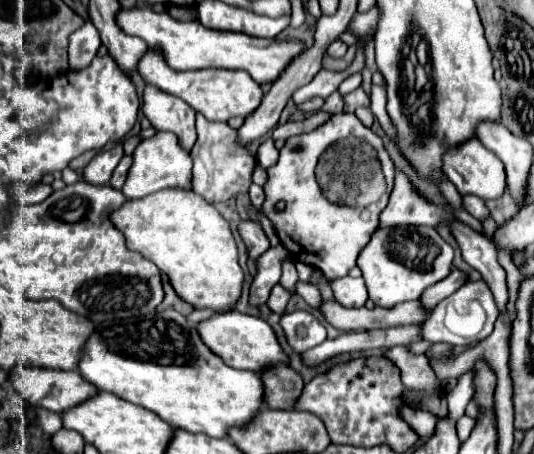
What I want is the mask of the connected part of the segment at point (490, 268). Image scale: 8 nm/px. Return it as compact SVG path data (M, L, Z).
M452 220L450 226L452 226L452 234L454 234L456 242L460 244L464 260L482 274L482 278L488 282L488 286L494 294L494 300L496 300L500 312L504 312L504 306L508 300L506 272L496 260L494 244L458 220Z

